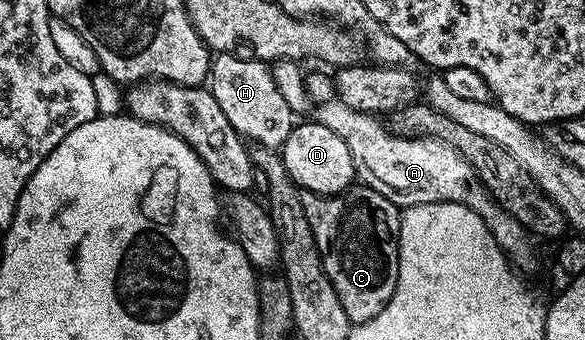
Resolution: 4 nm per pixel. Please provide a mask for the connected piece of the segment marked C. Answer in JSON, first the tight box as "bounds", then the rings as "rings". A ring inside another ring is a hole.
{"bounds":[300,185,401,324],"rings":[[[353,185],[339,195],[319,195],[313,191],[301,190],[300,196],[302,209],[306,209],[306,221],[310,221],[310,229],[322,252],[324,272],[334,285],[334,293],[338,293],[338,301],[349,324],[365,323],[367,319],[373,319],[390,302],[396,288],[400,260],[398,240],[401,208],[386,201],[382,193],[374,193],[374,189],[363,185]]]}

